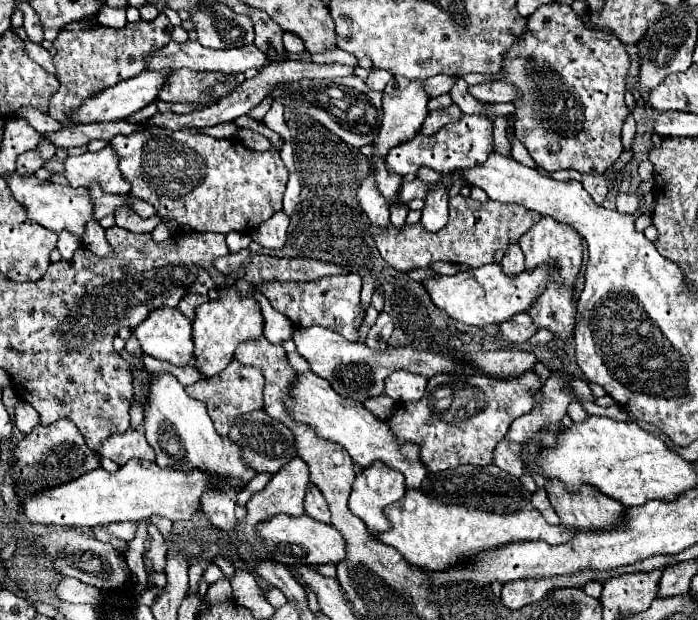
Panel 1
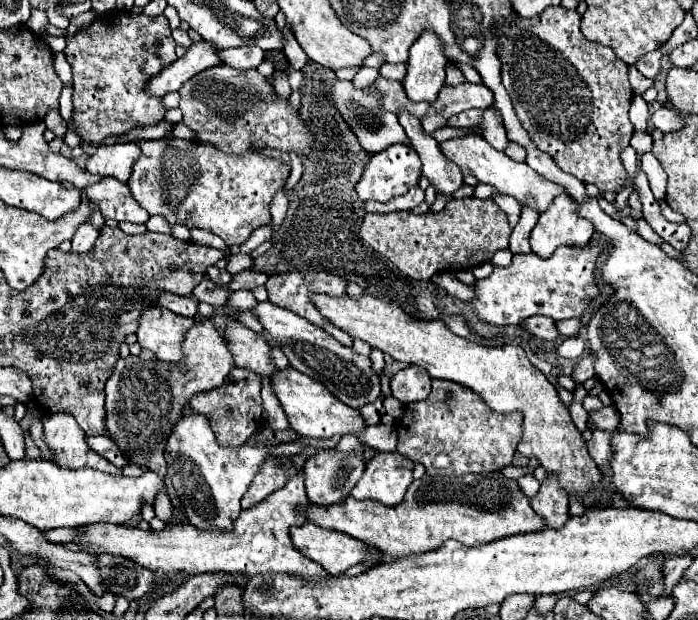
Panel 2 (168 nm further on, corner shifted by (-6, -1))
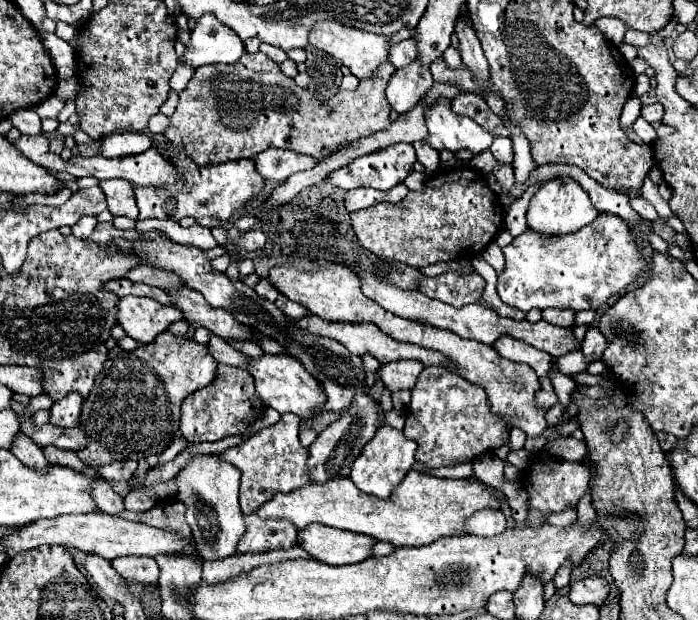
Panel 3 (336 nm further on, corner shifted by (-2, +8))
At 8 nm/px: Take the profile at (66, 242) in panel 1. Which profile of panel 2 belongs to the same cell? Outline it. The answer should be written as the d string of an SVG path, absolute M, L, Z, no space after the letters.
M91 223L79 225L79 229L75 231L75 235L71 239L73 251L75 253L87 253L87 251L91 251L93 245L95 245L95 241L97 241L97 237L99 237L99 231Z

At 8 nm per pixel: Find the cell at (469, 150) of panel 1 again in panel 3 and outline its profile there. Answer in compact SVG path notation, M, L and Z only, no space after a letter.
M393 144L393 146L387 146L387 148L377 150L373 154L357 158L355 162L343 166L341 170L329 174L327 180L333 186L339 186L343 190L361 188L361 186L369 186L369 188L377 188L377 190L391 190L393 186L401 184L413 172L413 165L416 161L416 152L411 144Z

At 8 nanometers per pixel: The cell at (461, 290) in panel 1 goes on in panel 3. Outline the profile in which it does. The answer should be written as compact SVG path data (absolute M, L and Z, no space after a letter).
M599 214L593 224L583 226L575 234L565 234L557 238L545 238L533 230L527 230L521 236L513 238L513 242L505 248L505 262L505 270L499 272L497 294L505 304L523 312L529 312L531 308L599 308L603 302L617 296L627 284L631 284L643 270L647 270L647 264L641 260L641 254L637 252L635 238L629 232L627 222L615 214Z

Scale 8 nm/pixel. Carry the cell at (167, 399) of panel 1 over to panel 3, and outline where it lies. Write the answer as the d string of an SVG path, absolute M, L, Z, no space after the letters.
M195 454L177 474L177 498L187 508L185 518L193 530L193 538L199 542L203 560L219 560L231 556L245 532L243 514L237 502L239 480L241 470L221 460L219 454Z

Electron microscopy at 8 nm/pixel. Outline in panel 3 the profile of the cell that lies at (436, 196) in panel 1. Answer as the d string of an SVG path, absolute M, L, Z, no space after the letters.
M417 60L409 66L395 70L387 84L387 102L395 112L409 112L433 86L431 72L421 74L421 66Z

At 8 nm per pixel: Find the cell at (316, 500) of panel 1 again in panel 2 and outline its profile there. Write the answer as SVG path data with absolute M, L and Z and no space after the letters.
M335 449L317 451L317 455L311 455L303 467L305 491L307 491L309 501L315 505L323 505L323 507L343 501L351 493L351 489L357 485L357 481L361 479L363 469L365 469L363 451L347 451L347 453L341 453Z

